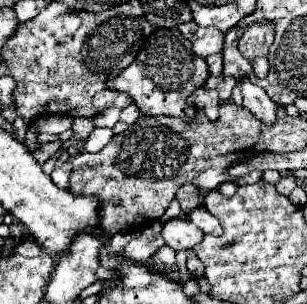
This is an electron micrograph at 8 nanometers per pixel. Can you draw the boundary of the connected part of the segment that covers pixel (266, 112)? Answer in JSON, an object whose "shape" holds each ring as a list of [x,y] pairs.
{"shape":[[[243,78],[239,82],[239,88],[243,92],[243,106],[249,108],[255,114],[255,118],[259,118],[263,124],[275,124],[277,104],[267,96],[267,92],[251,84],[249,78]]]}

